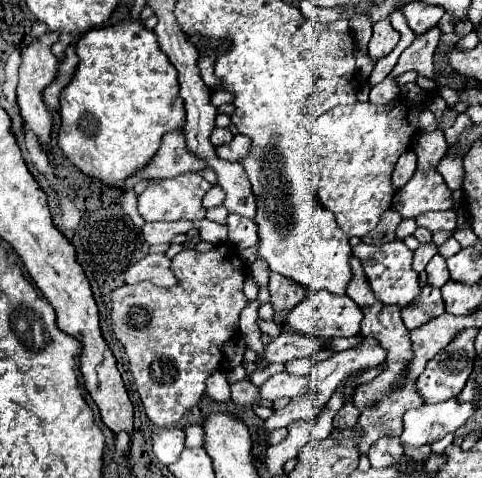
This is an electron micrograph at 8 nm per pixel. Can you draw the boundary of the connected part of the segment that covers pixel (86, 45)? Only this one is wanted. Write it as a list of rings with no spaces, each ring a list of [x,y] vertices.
[[[122,21],[110,27],[92,29],[76,43],[76,53],[80,57],[80,65],[72,85],[68,85],[60,97],[62,127],[58,133],[58,147],[84,175],[96,177],[106,185],[120,187],[128,177],[136,175],[152,161],[164,133],[180,131],[186,125],[178,71],[170,65],[166,53],[162,53],[154,31],[148,31],[140,21]]]

